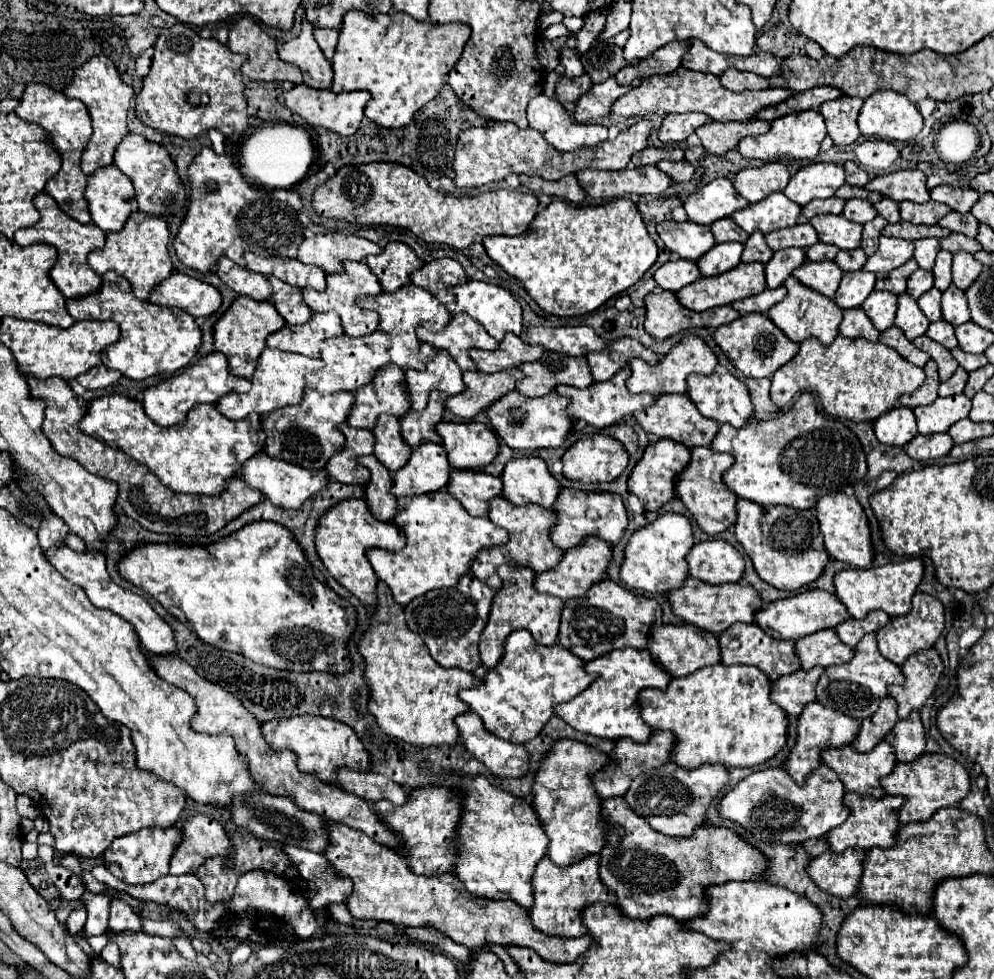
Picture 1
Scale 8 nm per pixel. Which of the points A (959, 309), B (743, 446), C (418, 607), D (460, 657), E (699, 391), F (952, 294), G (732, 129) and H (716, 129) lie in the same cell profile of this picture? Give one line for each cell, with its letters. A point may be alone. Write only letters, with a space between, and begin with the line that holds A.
A F
B
C D
E
G H

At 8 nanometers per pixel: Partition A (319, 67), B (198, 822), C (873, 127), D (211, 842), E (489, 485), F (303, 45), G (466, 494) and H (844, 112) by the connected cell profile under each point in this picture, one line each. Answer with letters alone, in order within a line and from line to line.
A F
B D
C
E G
H

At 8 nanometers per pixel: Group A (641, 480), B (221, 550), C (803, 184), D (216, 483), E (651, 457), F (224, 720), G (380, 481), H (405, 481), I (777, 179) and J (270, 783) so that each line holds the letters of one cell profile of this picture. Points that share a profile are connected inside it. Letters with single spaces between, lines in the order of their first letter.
A E
B
C
D
F J
G
H
I

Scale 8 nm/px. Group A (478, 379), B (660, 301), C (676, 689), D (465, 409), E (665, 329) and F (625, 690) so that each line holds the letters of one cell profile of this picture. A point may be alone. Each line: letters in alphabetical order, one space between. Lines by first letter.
A D
B E
C
F

